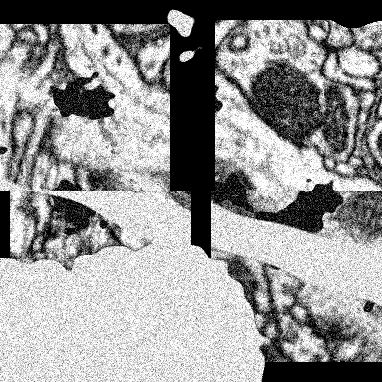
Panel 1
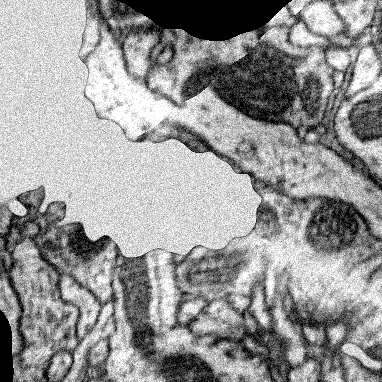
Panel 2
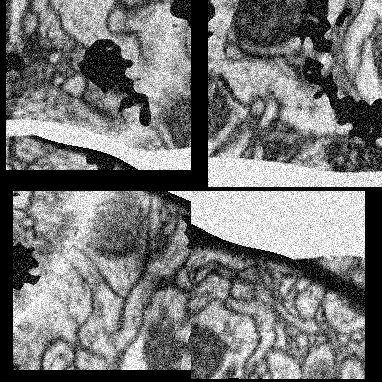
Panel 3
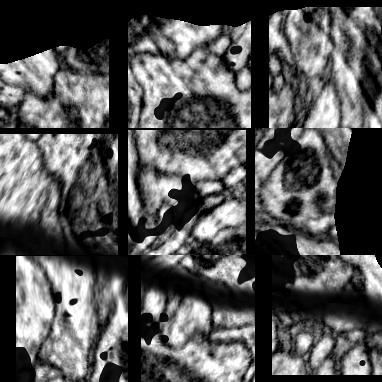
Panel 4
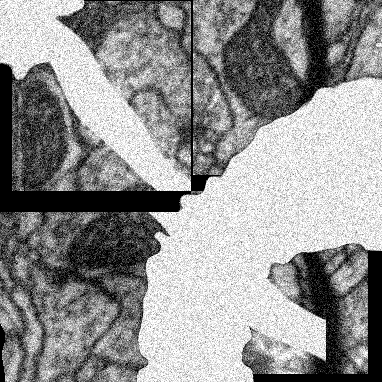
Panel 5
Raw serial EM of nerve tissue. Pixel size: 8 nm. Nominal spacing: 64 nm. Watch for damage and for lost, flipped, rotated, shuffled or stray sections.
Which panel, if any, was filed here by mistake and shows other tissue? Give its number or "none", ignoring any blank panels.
none

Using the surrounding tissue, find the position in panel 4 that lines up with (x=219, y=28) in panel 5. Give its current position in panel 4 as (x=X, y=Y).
(x=74, y=144)

